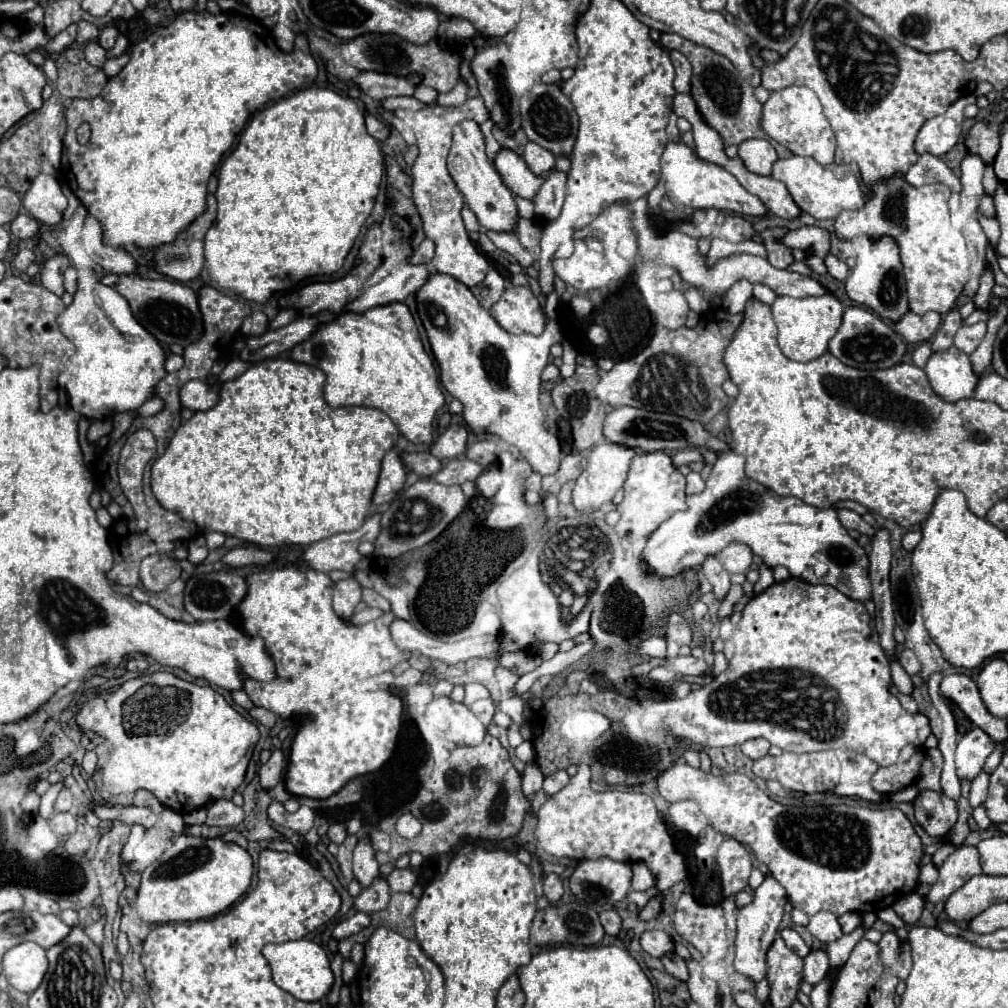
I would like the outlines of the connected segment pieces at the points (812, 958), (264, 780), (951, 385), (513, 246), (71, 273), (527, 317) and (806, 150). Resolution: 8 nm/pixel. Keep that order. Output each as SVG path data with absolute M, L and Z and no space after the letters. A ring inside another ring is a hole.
M824 949L810 951L810 955L804 959L804 981L816 985L826 977L828 969L830 969L828 953Z
M274 751L270 761L264 763L258 771L262 789L266 789L266 791L274 789L282 781L282 773L284 773L284 755L282 755L282 751Z
M956 347L932 353L924 371L932 389L944 401L960 401L972 397L980 381L980 375L974 371L970 357Z
M486 231L486 235L490 237L490 241L500 249L500 251L506 251L510 255L514 255L518 259L518 263L522 267L528 267L532 265L532 255L520 245L518 241L518 235L514 231L510 233L498 233L498 231Z
M68 267L66 269L66 273L64 273L64 287L66 287L66 291L70 295L76 293L76 289L78 289L78 275L76 275L76 269L74 267Z
M508 287L490 313L508 333L540 335L544 331L544 311L528 287Z
M790 85L780 91L772 91L770 99L764 103L764 117L762 117L762 129L780 145L790 149L794 155L808 155L814 157L820 165L832 163L832 139L834 133L830 131L830 123L826 121L822 113L822 105L812 89ZM816 127L822 127L816 131Z

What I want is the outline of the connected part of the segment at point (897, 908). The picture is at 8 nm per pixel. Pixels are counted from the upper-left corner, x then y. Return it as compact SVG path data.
M914 891L902 895L902 897L892 905L892 909L897 913L898 917L904 919L908 925L912 925L912 923L916 923L920 919L924 907L925 899L922 899L922 897Z

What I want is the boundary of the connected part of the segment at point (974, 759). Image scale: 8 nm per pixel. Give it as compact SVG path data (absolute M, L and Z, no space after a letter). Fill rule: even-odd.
M972 727L956 747L956 769L960 779L974 779L980 771L988 755L994 751L996 743L978 727Z

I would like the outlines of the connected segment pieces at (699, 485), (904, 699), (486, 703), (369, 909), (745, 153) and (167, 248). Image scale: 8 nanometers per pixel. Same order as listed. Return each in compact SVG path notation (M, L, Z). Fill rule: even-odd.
M690 471L686 475L686 493L702 493L704 489L704 479L700 477L700 473Z
M892 689L892 693L894 693L894 697L902 703L902 707L908 711L908 713L916 713L918 711L918 707L916 707L916 701L914 701L914 697L912 695L904 695L904 693L898 693L898 689Z
M480 699L480 701L476 701L470 709L476 713L476 717L478 717L486 727L490 725L492 715L494 715L494 711L496 711L496 707L494 707L494 703L492 703L490 699Z
M376 877L370 887L362 889L360 895L354 899L354 907L362 913L376 913L382 911L390 901L390 887L384 877Z
M750 139L738 147L738 157L744 167L756 175L770 175L772 165L778 159L770 141L766 139Z
M208 195L208 209L180 231L172 243L164 243L154 249L154 271L180 283L198 277L204 267L204 235L216 214L217 200L214 195Z

